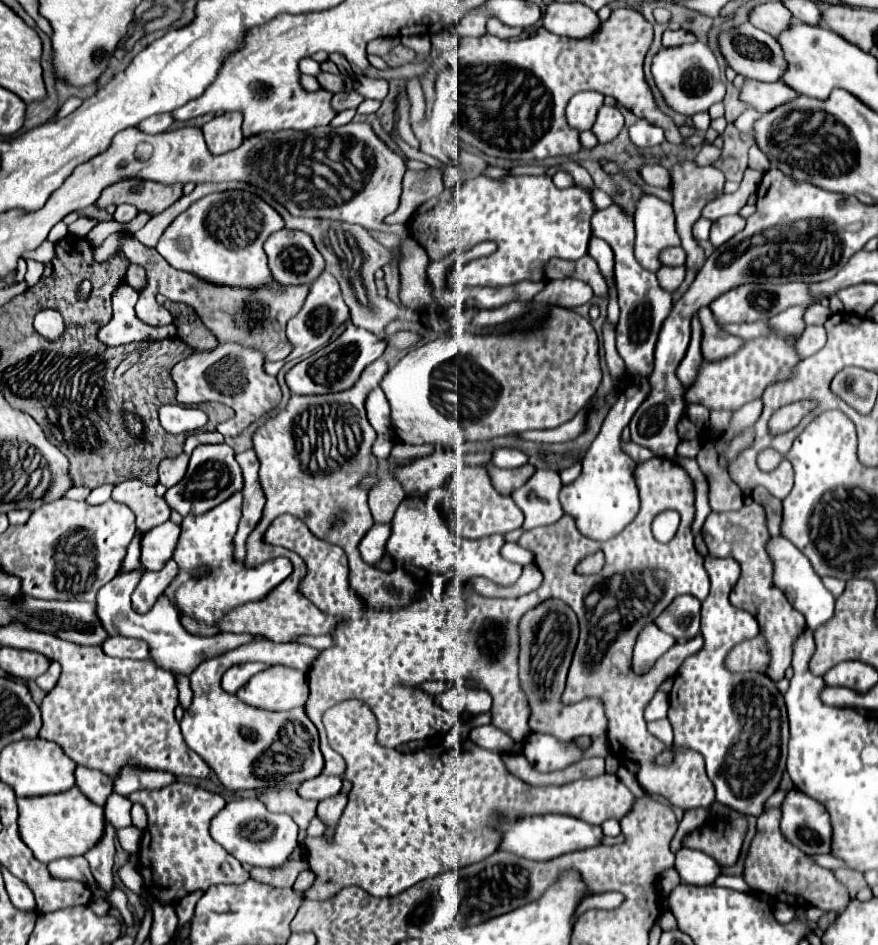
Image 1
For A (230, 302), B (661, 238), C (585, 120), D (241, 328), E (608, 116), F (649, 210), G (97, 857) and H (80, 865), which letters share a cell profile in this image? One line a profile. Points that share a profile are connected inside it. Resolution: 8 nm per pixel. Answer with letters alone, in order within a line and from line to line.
A D
B F
C
E
G
H

